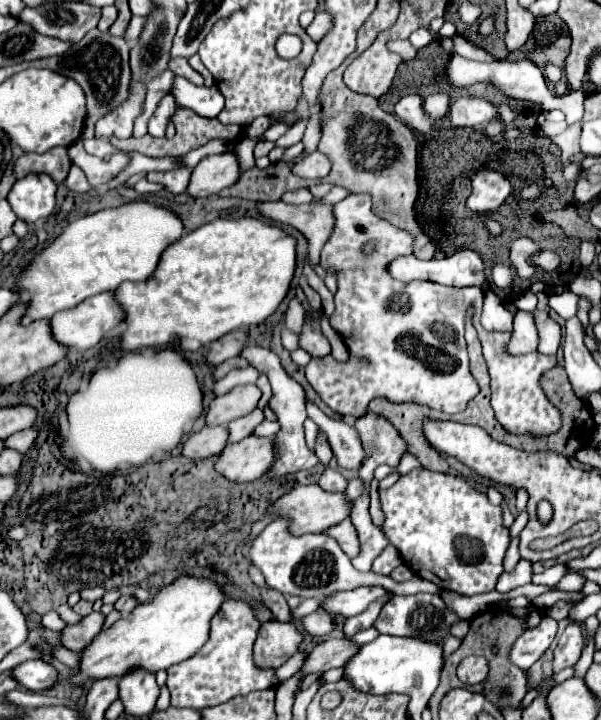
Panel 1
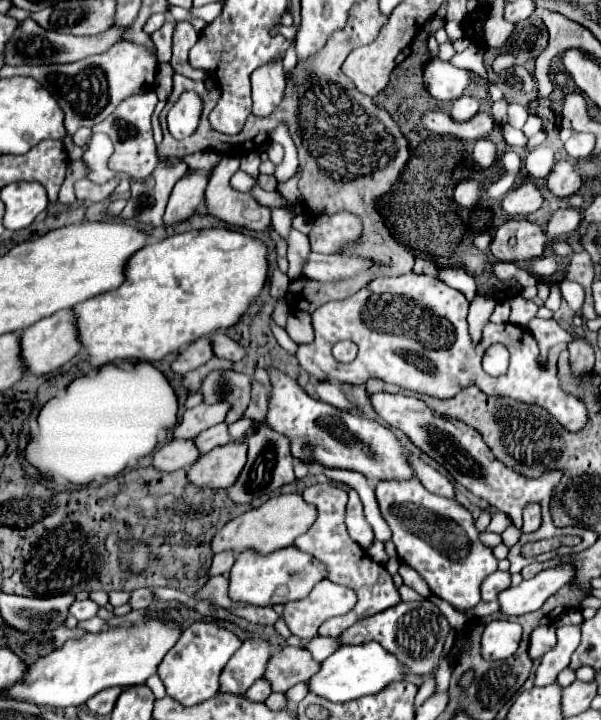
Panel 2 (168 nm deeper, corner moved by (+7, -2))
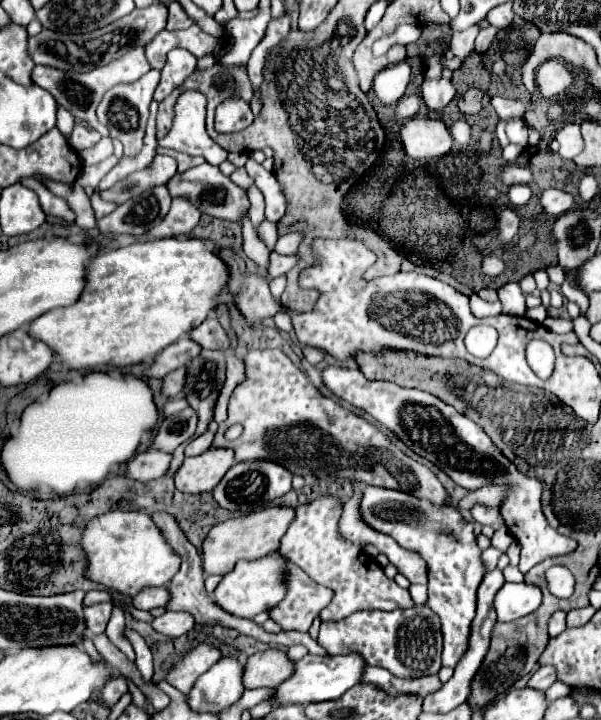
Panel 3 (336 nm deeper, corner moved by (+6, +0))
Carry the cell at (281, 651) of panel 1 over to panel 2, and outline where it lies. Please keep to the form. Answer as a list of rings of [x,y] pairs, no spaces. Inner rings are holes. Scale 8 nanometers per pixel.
[[[250,636],[228,660],[220,674],[220,694],[244,694],[262,674],[270,658],[270,646]]]

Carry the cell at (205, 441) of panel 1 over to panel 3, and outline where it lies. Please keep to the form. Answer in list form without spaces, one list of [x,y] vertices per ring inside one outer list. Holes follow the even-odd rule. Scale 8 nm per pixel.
[[[151,448],[147,452],[137,454],[135,458],[127,462],[127,476],[133,480],[141,480],[141,482],[161,478],[167,474],[171,460],[173,460],[173,454]]]

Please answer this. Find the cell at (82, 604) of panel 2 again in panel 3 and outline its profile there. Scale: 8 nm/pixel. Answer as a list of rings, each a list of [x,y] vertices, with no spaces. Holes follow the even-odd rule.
[[[103,602],[103,604],[91,604],[91,606],[83,606],[83,614],[85,614],[85,626],[87,626],[87,634],[101,634],[105,632],[105,626],[109,622],[111,616],[111,602]]]

